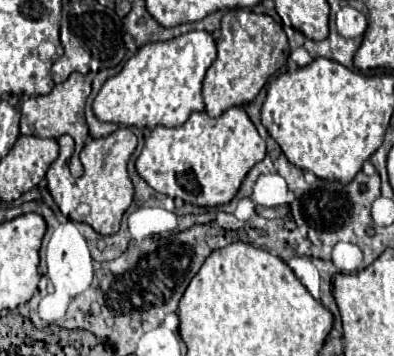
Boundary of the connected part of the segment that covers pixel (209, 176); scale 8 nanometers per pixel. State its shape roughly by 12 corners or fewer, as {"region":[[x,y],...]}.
{"region":[[247,112],[153,128],[135,168],[153,190],[231,202],[263,158]]}

